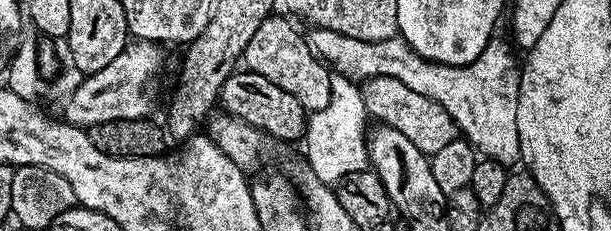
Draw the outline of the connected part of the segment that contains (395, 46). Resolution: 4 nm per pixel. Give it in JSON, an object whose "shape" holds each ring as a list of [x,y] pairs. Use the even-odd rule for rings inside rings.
{"shape":[[[311,27],[309,31],[306,45],[319,60],[328,62],[335,73],[349,76],[355,82],[377,76],[400,78],[408,90],[416,90],[416,94],[424,94],[424,98],[432,98],[432,102],[440,102],[456,122],[459,133],[483,157],[507,166],[521,161],[516,106],[522,73],[519,57],[518,60],[514,57],[515,49],[509,39],[491,38],[480,58],[464,66],[448,66],[420,58],[420,54],[413,52],[399,35],[380,42],[364,42],[360,38],[348,38],[348,34],[336,34],[334,30]]]}

